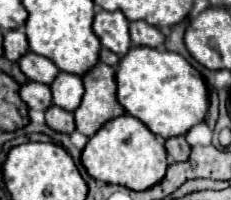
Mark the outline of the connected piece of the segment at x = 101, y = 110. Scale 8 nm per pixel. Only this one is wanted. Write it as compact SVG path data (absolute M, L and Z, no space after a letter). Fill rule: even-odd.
M99 62L91 72L83 76L85 96L81 106L75 110L77 132L85 136L93 136L105 122L123 116L125 108L117 102L117 82L115 68ZM87 78L87 84L85 84Z

